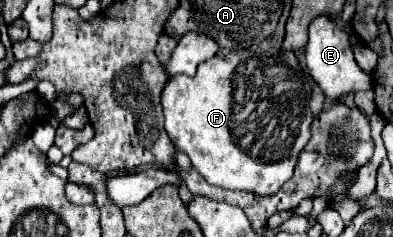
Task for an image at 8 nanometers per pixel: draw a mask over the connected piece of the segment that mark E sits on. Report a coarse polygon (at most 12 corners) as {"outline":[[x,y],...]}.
{"outline":[[339,22],[309,26],[307,68],[329,102],[371,90]]}

